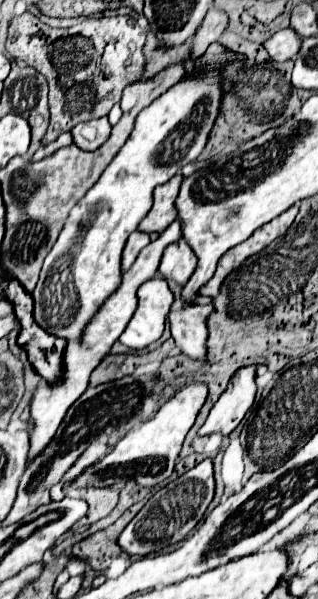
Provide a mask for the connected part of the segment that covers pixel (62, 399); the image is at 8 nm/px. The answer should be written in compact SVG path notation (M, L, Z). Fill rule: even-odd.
M180 220L172 222L162 234L158 234L158 238L154 242L150 242L146 248L142 248L142 252L138 254L136 262L132 264L132 268L128 272L122 274L122 284L120 288L104 302L104 306L98 310L98 314L90 320L90 324L86 326L84 330L84 336L80 342L68 342L66 350L64 350L64 380L60 384L54 384L54 386L46 386L46 388L40 388L32 402L30 402L30 420L34 422L34 430L30 434L30 456L28 460L32 460L34 456L38 456L46 442L52 440L56 428L60 426L64 414L68 412L68 408L72 406L74 400L80 398L80 394L88 388L88 376L90 372L94 370L94 366L100 364L100 360L108 354L108 350L112 348L112 344L120 338L124 326L130 322L136 306L138 306L138 288L142 286L142 282L154 278L154 274L158 272L158 262L162 258L162 250L170 244L170 242L176 242L178 238L182 238L182 224Z

